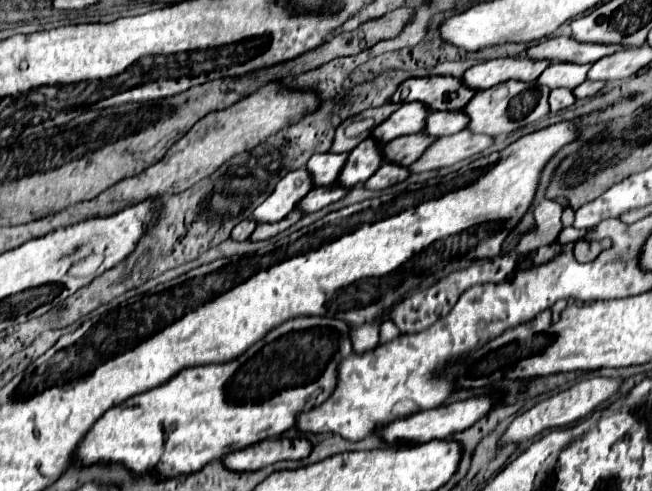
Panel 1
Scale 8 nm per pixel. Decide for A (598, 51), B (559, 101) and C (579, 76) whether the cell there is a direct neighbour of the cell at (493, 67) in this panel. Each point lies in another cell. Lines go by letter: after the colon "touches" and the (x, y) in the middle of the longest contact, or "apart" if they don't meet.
A: touches (537, 59)
B: apart
C: touches (543, 71)

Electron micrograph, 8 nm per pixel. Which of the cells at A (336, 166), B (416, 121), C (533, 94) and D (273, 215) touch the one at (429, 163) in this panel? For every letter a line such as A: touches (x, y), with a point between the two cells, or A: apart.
A: apart
B: apart
C: touches (478, 133)
D: apart

